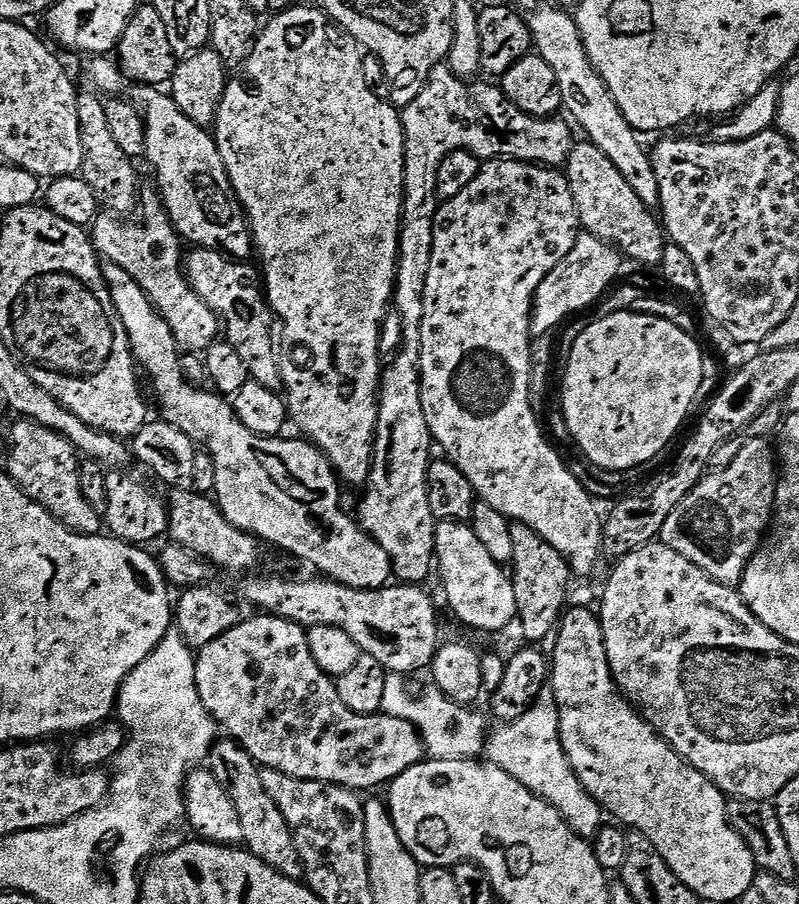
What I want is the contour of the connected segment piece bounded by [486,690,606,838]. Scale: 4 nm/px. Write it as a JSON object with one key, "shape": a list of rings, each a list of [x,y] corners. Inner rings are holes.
{"shape":[[[546,690],[536,703],[510,724],[501,723],[496,733],[487,737],[486,756],[506,774],[518,778],[526,790],[553,804],[564,821],[585,838],[595,837],[606,823],[606,813],[601,804],[590,795],[570,764],[570,758],[560,737],[560,711],[556,705],[556,694]]]}

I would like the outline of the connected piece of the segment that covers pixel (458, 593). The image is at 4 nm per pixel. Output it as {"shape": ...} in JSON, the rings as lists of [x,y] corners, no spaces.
{"shape":[[[442,520],[436,525],[436,564],[438,576],[444,583],[444,596],[452,607],[452,612],[468,628],[477,628],[480,632],[500,632],[503,628],[513,627],[516,615],[516,599],[512,577],[491,557],[491,554],[482,546],[482,542],[475,536],[475,530],[464,522]]]}

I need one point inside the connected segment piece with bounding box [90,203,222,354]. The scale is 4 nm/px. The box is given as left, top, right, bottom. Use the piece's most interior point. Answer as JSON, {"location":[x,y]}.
{"location":[150,252]}

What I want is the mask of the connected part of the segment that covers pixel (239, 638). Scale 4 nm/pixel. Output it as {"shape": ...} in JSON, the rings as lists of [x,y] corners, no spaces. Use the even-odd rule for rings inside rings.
{"shape":[[[267,614],[253,615],[252,619],[244,620],[234,630],[226,630],[214,642],[210,642],[206,647],[199,649],[196,656],[196,681],[198,682],[198,694],[202,698],[202,706],[212,715],[213,720],[221,729],[224,728],[229,737],[239,741],[244,749],[255,758],[256,763],[264,768],[273,768],[275,772],[290,774],[299,780],[313,780],[314,782],[326,782],[327,784],[337,784],[343,788],[361,790],[360,788],[376,788],[391,784],[398,774],[410,770],[410,766],[420,763],[425,759],[426,749],[424,739],[419,729],[410,721],[403,721],[402,718],[390,717],[385,714],[375,716],[363,716],[354,714],[346,702],[342,702],[342,694],[336,689],[336,682],[333,677],[328,676],[322,670],[322,666],[314,660],[314,654],[310,652],[310,642],[308,634],[303,624],[295,624],[289,620],[283,620],[277,616]]]}

